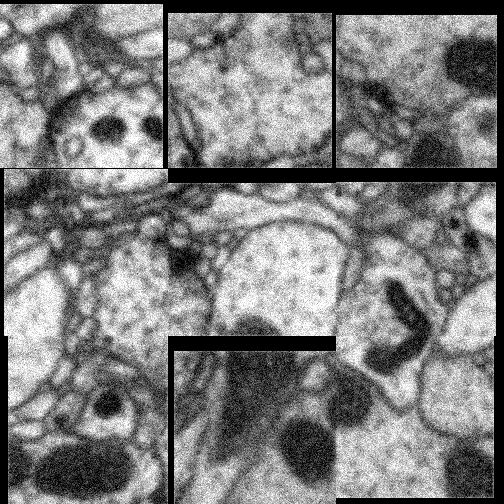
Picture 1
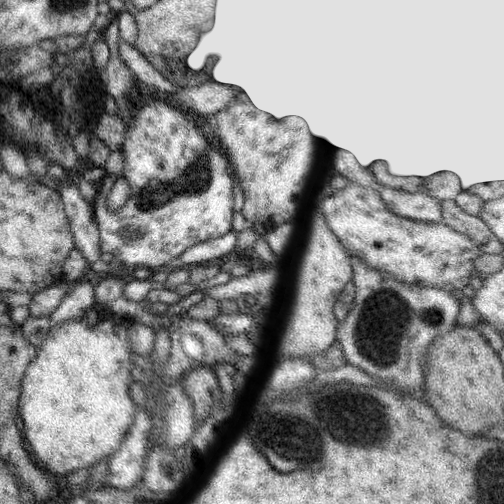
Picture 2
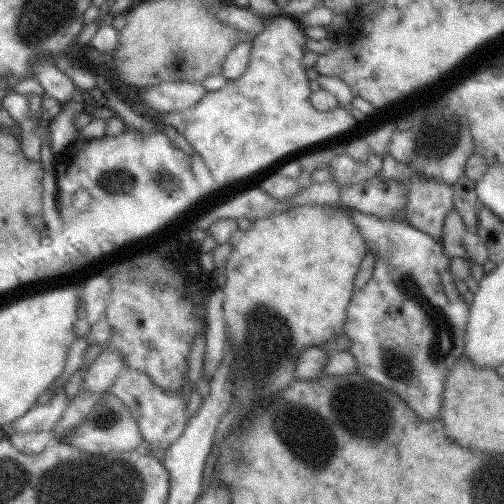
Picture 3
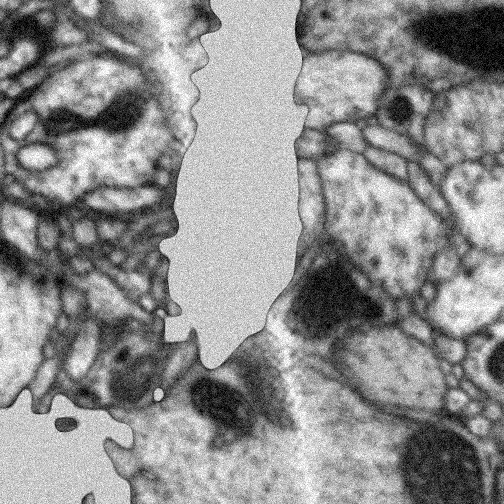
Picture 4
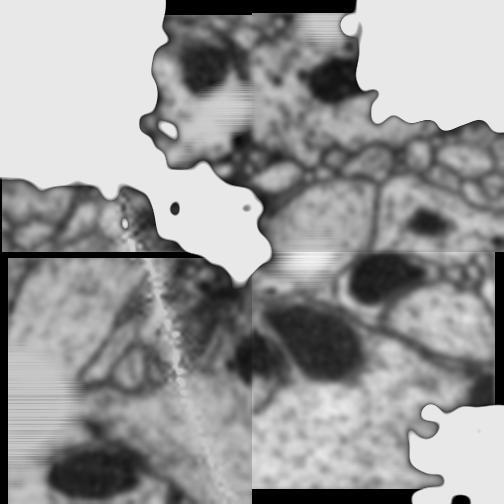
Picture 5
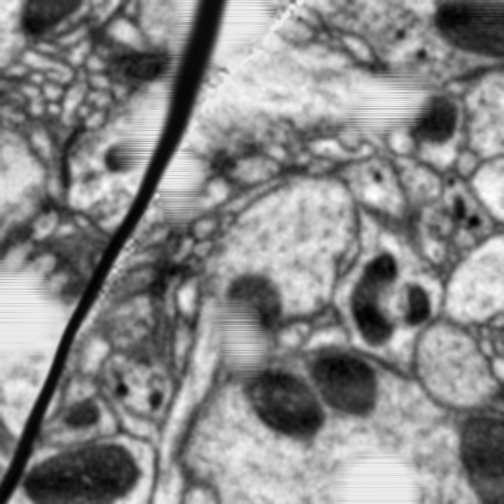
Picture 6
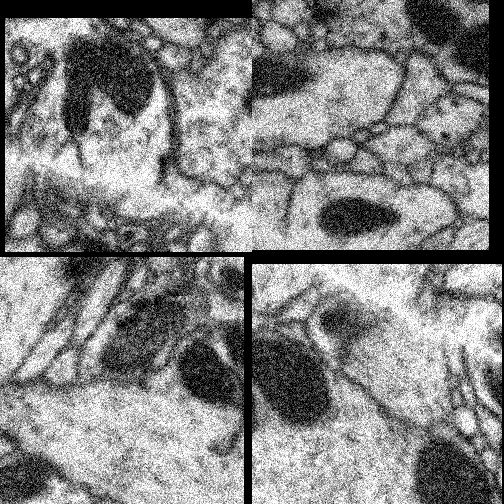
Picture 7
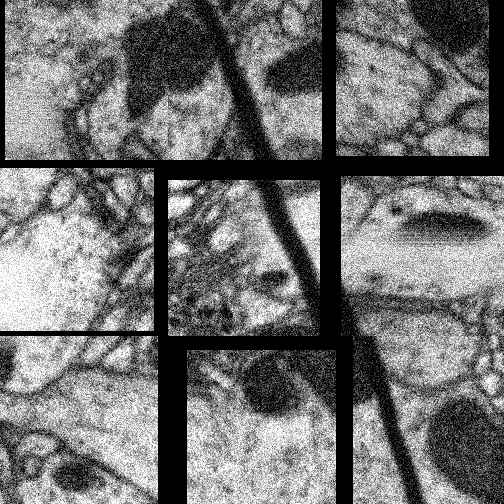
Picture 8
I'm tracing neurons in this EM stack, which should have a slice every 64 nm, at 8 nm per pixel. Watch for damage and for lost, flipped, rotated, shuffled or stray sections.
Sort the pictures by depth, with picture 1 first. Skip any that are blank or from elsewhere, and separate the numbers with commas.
1, 3, 6, 2, 4, 5, 7, 8

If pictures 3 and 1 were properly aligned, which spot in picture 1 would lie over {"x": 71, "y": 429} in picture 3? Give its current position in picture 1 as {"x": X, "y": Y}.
{"x": 67, "y": 417}

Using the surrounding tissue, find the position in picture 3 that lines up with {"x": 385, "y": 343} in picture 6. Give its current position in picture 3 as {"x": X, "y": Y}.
{"x": 403, "y": 372}

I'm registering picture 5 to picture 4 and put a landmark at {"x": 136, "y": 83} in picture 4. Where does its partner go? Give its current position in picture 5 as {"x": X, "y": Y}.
{"x": 209, "y": 53}

